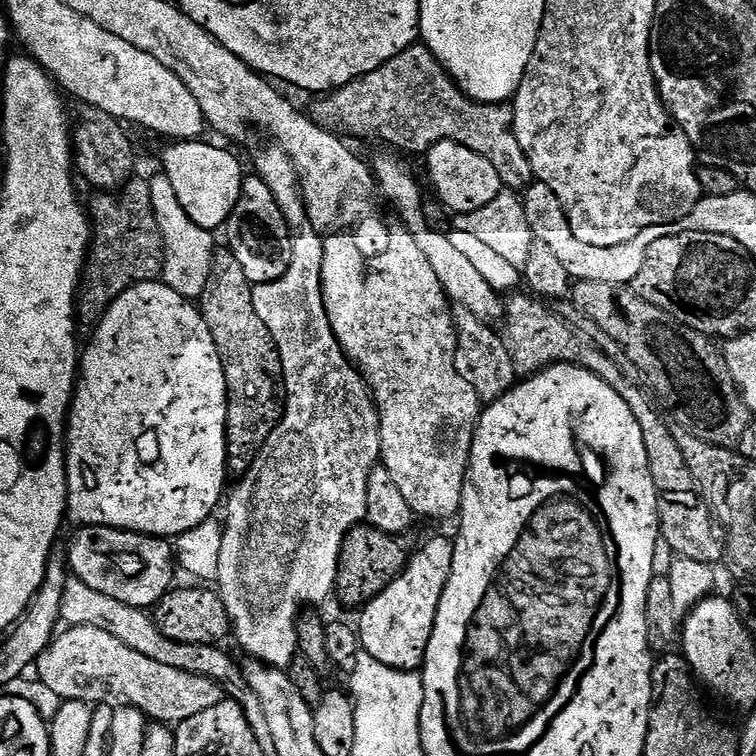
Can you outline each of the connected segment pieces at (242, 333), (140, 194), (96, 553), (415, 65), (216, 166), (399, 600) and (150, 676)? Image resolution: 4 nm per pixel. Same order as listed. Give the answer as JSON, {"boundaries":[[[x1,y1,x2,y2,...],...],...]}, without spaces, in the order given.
{"boundaries":[[[217,247,212,253,210,278,206,278,206,290,198,298,198,307,214,338,214,346,218,346,218,358,222,358,226,374,228,467,236,474,247,472,272,431,280,425,286,399,278,346,270,330,266,330,266,322,254,310,253,287,232,249]],[[139,178,129,180,119,195,110,192,96,194,92,208,90,204,90,223,92,243,78,293,78,320,81,325,95,326,126,290,163,277,164,239,154,212,151,183,144,181,143,184]],[[90,524,75,529,72,545,66,551,66,563,71,575,86,582,109,598,118,598,126,606,151,609,166,593,172,591,172,575,178,572,174,548,167,539,127,532,121,528,107,528,104,524]],[[423,43,412,44,402,54,390,58,378,70,357,80,351,80,346,86,337,88,321,95,312,104,310,115,318,126,328,129,329,132,348,136,377,136,385,140,393,149,404,152,427,153,438,142,449,140,458,142,475,152,487,153,488,143,491,140,500,140,506,136,506,108,504,104,480,104,467,96,448,75,446,69,440,65,438,58]],[[200,140,172,142,164,152,163,175,170,178,182,210,198,226,209,230,223,229,240,197,246,172,240,169,240,160,232,152,216,144,204,144]],[[444,536,428,540,420,549,408,557,408,565,378,594,364,605,359,613,360,646,378,662,391,668,401,668,404,672,417,671,423,665,424,655,434,630,438,606,454,566,454,543]],[[94,626,65,627,36,661,34,672,63,701,78,700,99,706,113,700,143,712,149,721,171,722,173,725,186,718,194,718,194,714,202,714,202,710,210,710,210,706,218,706,218,702,225,699,224,689,210,678,190,674,186,670,174,670,174,666,162,666,154,662,154,658,146,658,146,654,138,654,138,650,130,650,130,646,122,646,114,634,106,634,106,630,98,630]]]}

